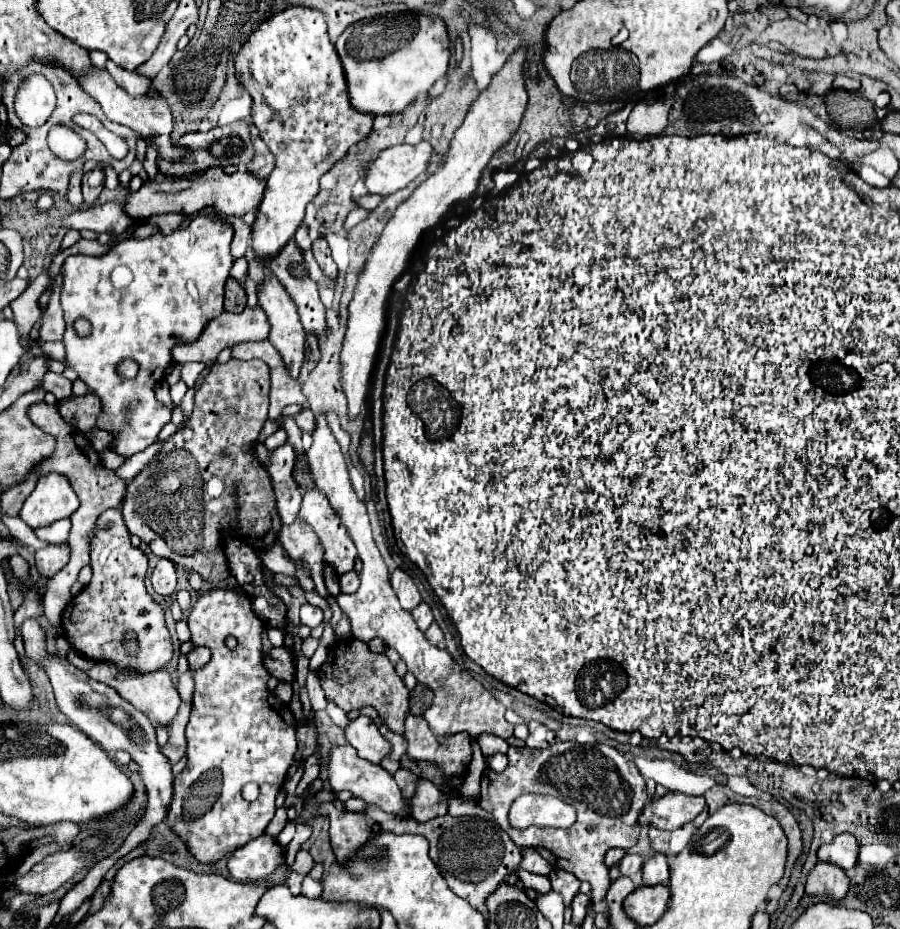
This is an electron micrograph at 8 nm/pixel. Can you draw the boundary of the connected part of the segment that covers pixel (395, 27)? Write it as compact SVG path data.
M387 12L387 14L381 14L381 16L375 16L375 18L365 18L365 20L359 20L355 24L351 24L335 42L335 48L337 48L337 54L343 62L343 68L345 68L345 76L347 76L347 90L349 90L349 98L351 98L351 104L353 108L357 108L359 112L369 112L369 114L397 114L397 112L403 112L409 104L413 104L417 100L419 94L427 94L431 90L431 86L443 78L447 74L447 66L449 66L449 58L451 58L451 52L449 52L449 32L447 32L447 26L443 22L443 18L439 16L433 16L433 14L425 14L425 12Z

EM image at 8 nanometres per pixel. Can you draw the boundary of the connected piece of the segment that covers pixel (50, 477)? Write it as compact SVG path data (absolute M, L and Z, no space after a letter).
M49 472L37 480L35 490L27 496L19 516L31 526L47 526L69 518L79 508L79 498L71 488L67 476Z

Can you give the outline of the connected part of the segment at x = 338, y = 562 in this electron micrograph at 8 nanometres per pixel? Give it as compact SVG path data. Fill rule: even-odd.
M319 488L305 490L299 518L307 522L321 538L321 544L325 548L325 564L333 566L337 574L353 570L353 562L357 556L355 544L351 542L345 526L331 508L327 496Z

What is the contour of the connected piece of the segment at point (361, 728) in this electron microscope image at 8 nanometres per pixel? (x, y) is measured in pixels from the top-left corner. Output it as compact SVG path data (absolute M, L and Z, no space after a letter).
M369 716L349 720L345 728L345 738L359 752L359 756L373 764L379 764L391 752L391 742L381 736L377 724Z

